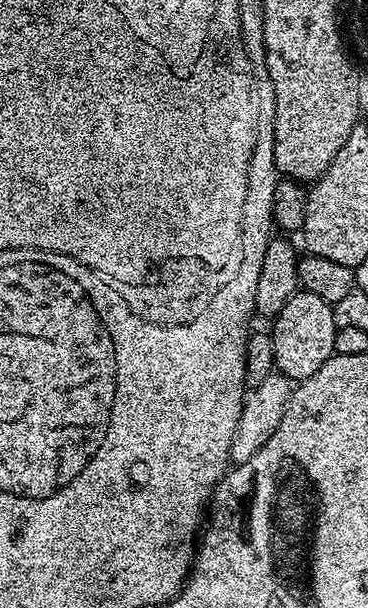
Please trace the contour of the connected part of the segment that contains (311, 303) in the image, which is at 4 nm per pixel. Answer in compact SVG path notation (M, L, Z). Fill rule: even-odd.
M299 290L295 296L288 298L288 302L284 302L284 310L280 310L280 314L273 317L275 369L283 372L292 382L301 382L316 374L320 366L324 366L324 362L328 362L328 358L335 355L334 343L340 324L339 321L334 321L334 312L335 309L328 302L324 302L324 298L305 290Z

